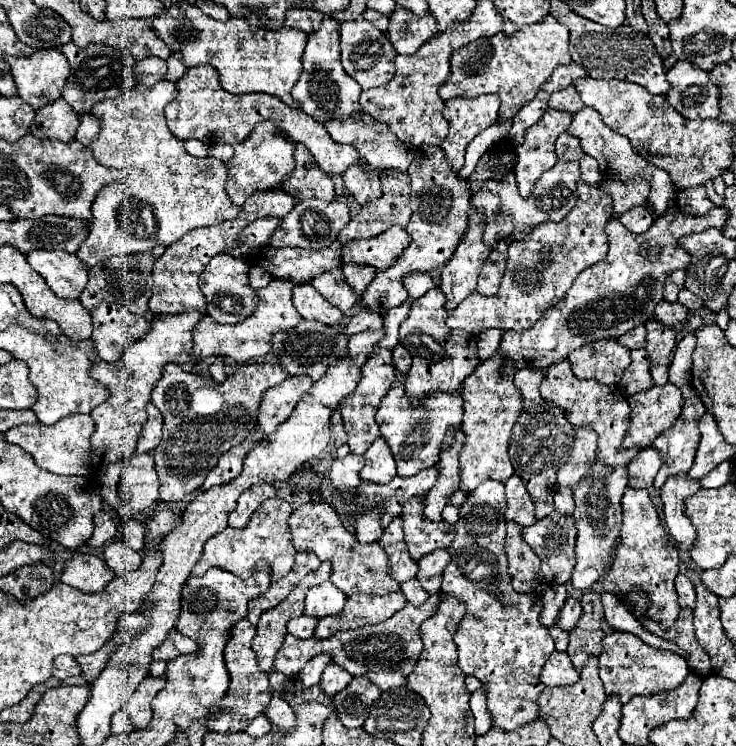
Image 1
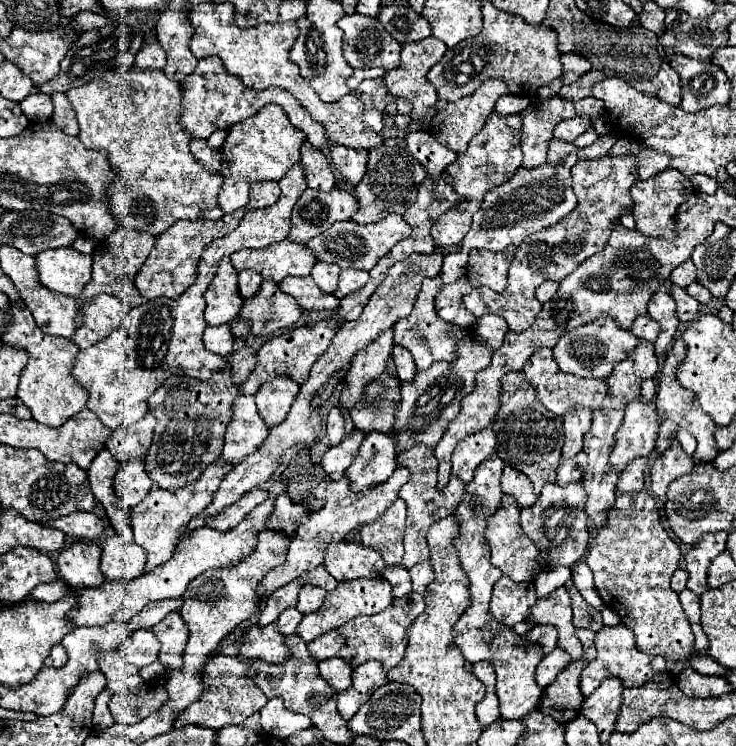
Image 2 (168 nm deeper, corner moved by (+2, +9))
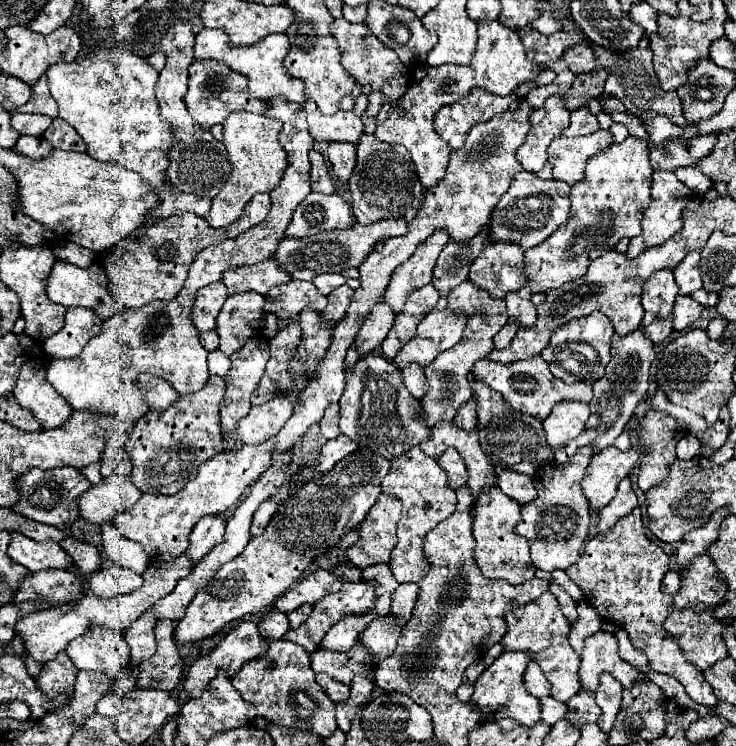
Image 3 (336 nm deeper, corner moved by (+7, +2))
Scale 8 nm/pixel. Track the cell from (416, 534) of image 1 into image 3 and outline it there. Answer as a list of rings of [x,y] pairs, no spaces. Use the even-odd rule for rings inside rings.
[[[419,446],[411,448],[403,456],[391,460],[391,468],[389,468],[389,474],[381,482],[381,490],[383,490],[383,494],[391,494],[403,502],[403,516],[401,516],[399,528],[397,528],[399,542],[397,542],[395,550],[391,552],[391,562],[389,562],[393,576],[399,582],[419,582],[429,570],[429,562],[423,554],[421,542],[429,530],[433,530],[439,522],[443,522],[447,516],[451,516],[451,512],[455,512],[457,496],[447,486],[445,470],[437,464],[435,458],[425,456]]]

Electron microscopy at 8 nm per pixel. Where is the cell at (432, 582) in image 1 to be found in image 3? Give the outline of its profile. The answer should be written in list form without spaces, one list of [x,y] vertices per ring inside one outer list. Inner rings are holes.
[[[415,582],[399,584],[399,588],[395,590],[393,604],[391,604],[391,614],[399,616],[401,624],[405,624],[411,618],[411,610],[413,610],[413,604],[417,600],[417,592],[419,592],[419,586]]]

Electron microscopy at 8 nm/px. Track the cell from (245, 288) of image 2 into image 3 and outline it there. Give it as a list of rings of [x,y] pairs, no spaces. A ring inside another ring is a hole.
[[[239,292],[229,296],[217,316],[217,334],[221,338],[219,350],[231,356],[261,328],[265,298],[257,292]]]

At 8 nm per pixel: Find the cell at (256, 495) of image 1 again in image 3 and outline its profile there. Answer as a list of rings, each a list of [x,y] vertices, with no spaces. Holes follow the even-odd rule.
[[[205,516],[195,524],[191,538],[189,538],[189,548],[187,554],[193,562],[199,562],[215,544],[219,544],[225,536],[225,526],[227,520],[225,516]]]

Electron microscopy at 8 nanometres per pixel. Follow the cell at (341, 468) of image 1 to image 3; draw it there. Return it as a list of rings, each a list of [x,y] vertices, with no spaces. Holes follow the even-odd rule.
[[[339,436],[335,440],[329,440],[321,448],[321,458],[319,458],[319,468],[321,472],[329,472],[339,460],[343,460],[347,454],[355,452],[359,446],[349,438],[349,436]]]

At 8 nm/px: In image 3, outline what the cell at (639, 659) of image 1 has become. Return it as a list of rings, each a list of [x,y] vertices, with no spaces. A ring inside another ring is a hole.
[[[599,630],[585,640],[579,668],[581,688],[595,692],[599,688],[599,678],[603,672],[613,674],[613,678],[619,680],[625,688],[633,688],[637,680],[647,680],[647,674],[639,672],[635,666],[631,666],[619,656],[617,638],[611,632]]]

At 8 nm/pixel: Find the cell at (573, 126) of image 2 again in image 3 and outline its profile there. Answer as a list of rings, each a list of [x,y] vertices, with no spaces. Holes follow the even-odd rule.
[[[583,106],[583,108],[571,112],[571,124],[561,134],[563,136],[585,136],[585,134],[593,134],[597,130],[599,130],[597,116],[593,116],[587,110],[587,106]]]

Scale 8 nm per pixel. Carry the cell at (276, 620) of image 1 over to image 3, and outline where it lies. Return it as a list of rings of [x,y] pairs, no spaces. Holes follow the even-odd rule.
[[[315,570],[303,580],[297,582],[297,588],[289,588],[275,604],[273,608],[279,612],[289,614],[291,610],[303,606],[303,604],[315,604],[327,594],[337,592],[343,586],[343,580],[333,578],[327,570]]]

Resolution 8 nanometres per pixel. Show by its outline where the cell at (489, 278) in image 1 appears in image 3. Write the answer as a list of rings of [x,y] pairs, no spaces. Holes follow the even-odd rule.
[[[509,242],[485,244],[469,268],[469,280],[491,298],[503,298],[507,292],[523,288],[523,248]]]

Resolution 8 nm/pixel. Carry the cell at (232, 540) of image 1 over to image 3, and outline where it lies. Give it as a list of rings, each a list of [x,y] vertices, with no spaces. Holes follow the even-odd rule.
[[[183,552],[183,556],[177,556],[171,562],[149,564],[149,568],[143,574],[143,586],[137,588],[135,592],[117,596],[117,598],[109,598],[109,600],[103,600],[103,598],[93,596],[91,592],[85,592],[77,600],[77,604],[63,604],[63,608],[39,610],[39,612],[29,614],[27,618],[17,622],[15,634],[19,634],[23,638],[27,652],[39,662],[53,660],[57,656],[57,652],[65,650],[73,638],[83,636],[83,632],[87,632],[87,628],[91,628],[91,626],[101,626],[101,628],[125,634],[127,628],[131,626],[131,622],[135,622],[143,612],[147,612],[151,608],[151,604],[155,604],[159,598],[171,594],[175,584],[179,582],[179,578],[185,578],[187,574],[191,574],[195,564],[197,562],[191,562],[191,558],[185,552]]]

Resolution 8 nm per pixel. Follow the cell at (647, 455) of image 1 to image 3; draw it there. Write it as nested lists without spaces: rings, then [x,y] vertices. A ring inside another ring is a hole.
[[[625,478],[619,482],[619,488],[617,488],[617,496],[599,512],[601,516],[601,522],[597,526],[599,532],[605,532],[609,530],[621,516],[629,514],[633,508],[637,506],[637,496],[633,494],[633,486],[631,486],[631,480]]]

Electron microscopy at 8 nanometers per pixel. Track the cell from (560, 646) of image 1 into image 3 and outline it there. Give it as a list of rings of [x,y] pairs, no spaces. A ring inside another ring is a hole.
[[[503,652],[475,682],[471,702],[475,702],[483,714],[483,720],[513,718],[525,726],[539,722],[539,700],[533,698],[523,686],[523,672],[531,662],[531,652]]]

